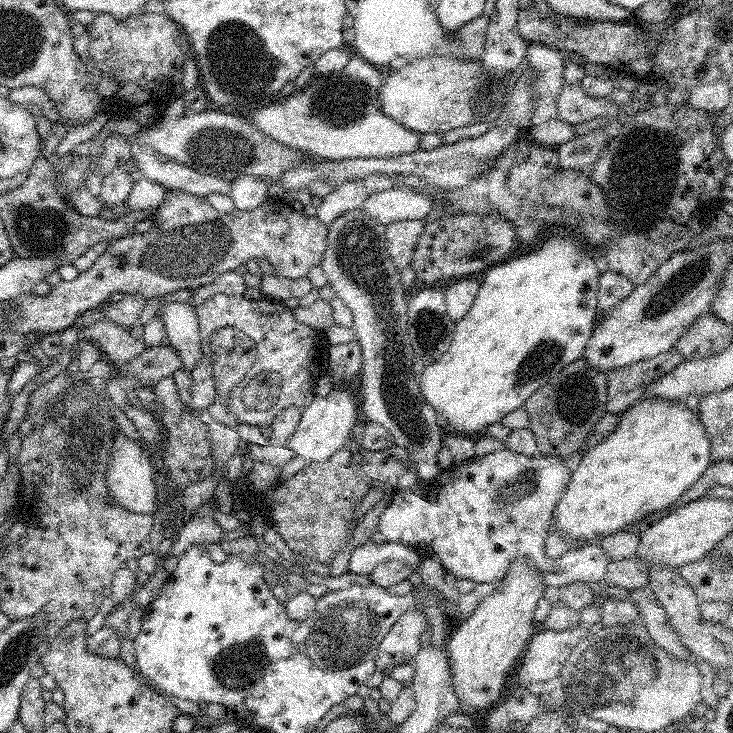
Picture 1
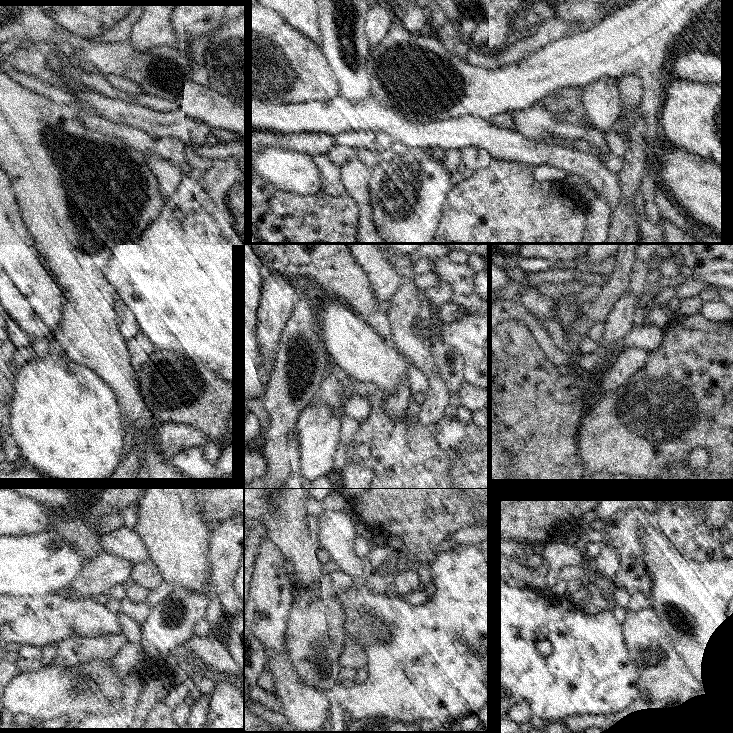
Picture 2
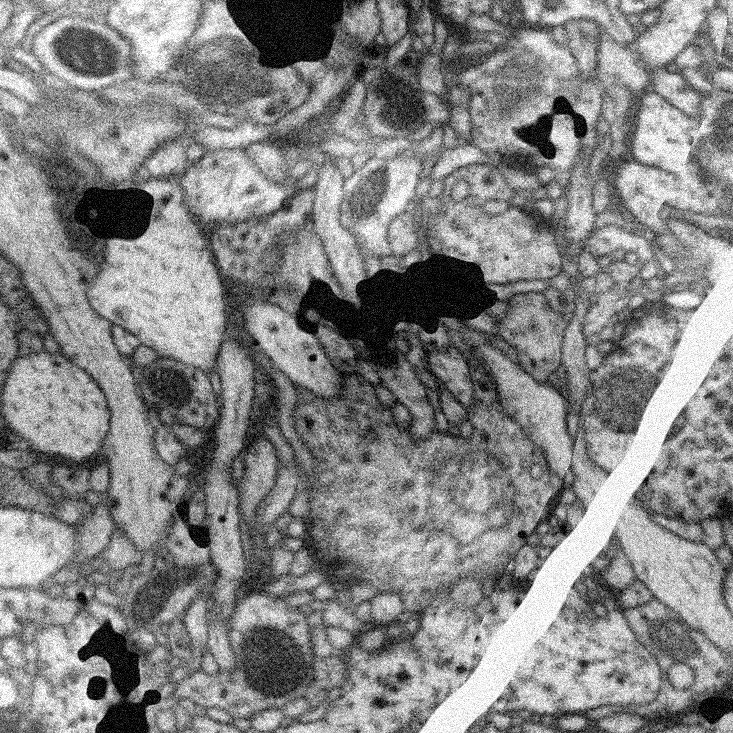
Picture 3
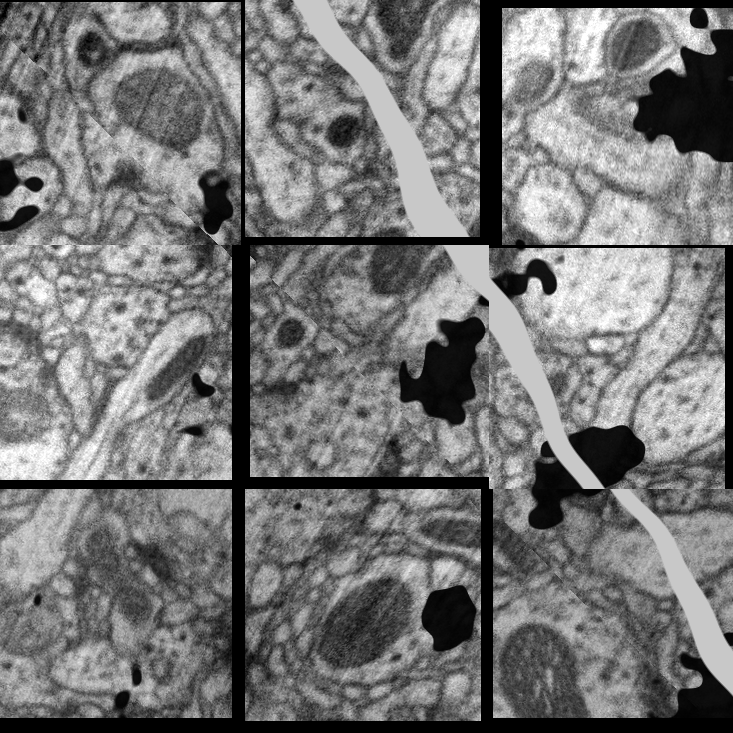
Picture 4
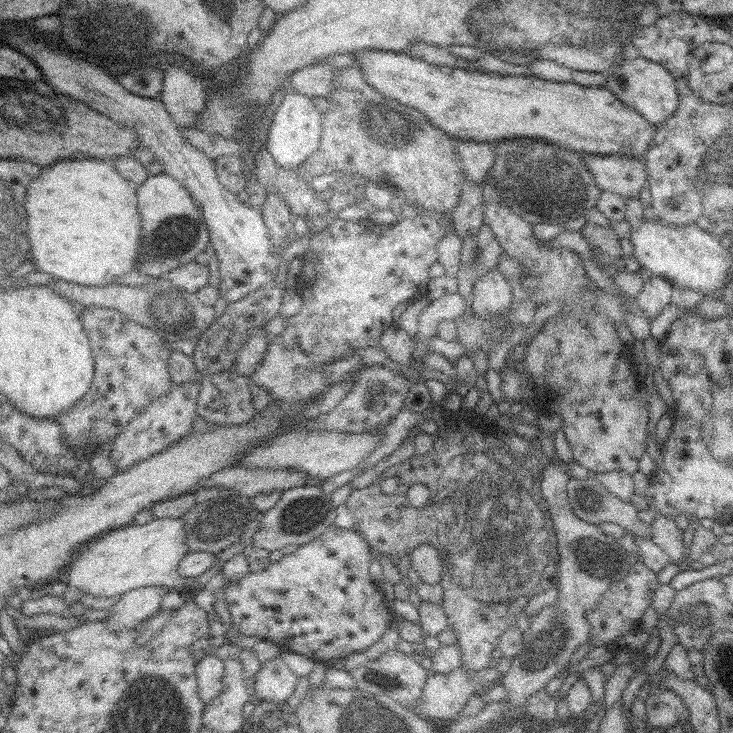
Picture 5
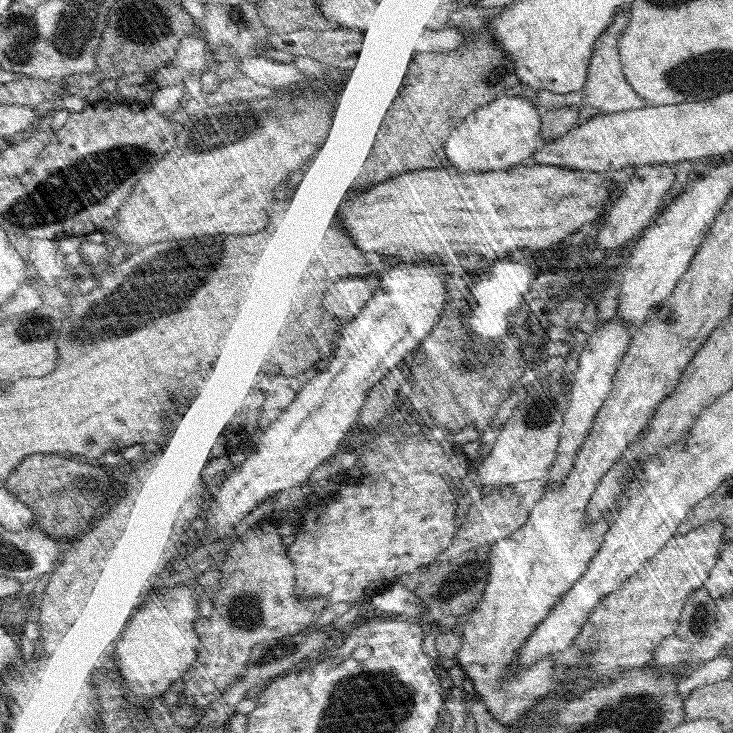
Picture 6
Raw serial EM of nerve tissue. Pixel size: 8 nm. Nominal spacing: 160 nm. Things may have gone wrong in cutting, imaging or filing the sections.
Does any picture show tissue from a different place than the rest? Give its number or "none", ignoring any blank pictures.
6

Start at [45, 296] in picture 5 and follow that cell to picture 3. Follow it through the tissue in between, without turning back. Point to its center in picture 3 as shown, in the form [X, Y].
[55, 405]

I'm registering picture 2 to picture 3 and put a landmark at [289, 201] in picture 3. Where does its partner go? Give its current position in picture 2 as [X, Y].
[327, 186]

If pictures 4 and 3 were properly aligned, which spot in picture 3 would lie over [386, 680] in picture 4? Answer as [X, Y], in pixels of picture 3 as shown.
[247, 721]

